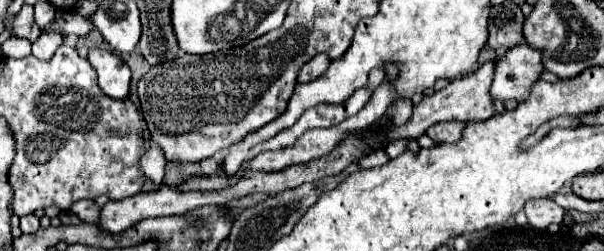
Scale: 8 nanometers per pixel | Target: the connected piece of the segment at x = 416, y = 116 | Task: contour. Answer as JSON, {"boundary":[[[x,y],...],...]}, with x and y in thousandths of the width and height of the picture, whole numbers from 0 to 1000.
{"boundary":[[[805,247],[798,255],[791,279],[785,279],[781,295],[772,295],[765,311],[748,319],[735,359],[719,367],[715,382],[705,382],[695,414],[685,422],[682,470],[672,502],[649,502],[646,518],[646,558],[659,558],[659,550],[692,550],[705,526],[709,502],[722,494],[722,486],[738,486],[738,478],[762,478],[762,486],[795,486],[805,478],[811,462],[818,462],[818,422],[815,422],[815,390],[808,375],[811,335],[815,335],[815,303],[818,303],[818,255]]]}

